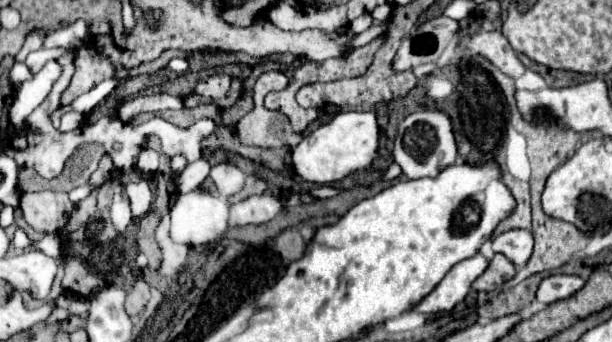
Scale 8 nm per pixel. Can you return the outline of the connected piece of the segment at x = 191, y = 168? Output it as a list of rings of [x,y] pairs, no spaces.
[[[198,159],[194,163],[190,163],[180,175],[178,175],[178,191],[180,193],[188,193],[194,191],[202,185],[202,181],[208,177],[210,173],[210,165],[206,159]]]

